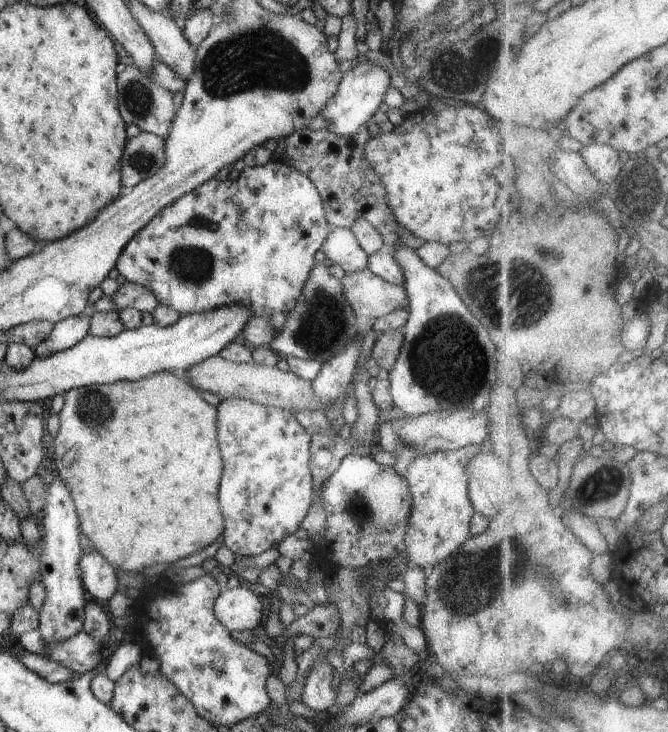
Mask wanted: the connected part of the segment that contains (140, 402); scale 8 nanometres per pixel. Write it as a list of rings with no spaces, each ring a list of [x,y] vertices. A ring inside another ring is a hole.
[[[160,371],[137,381],[121,380],[105,385],[90,385],[63,393],[65,402],[60,412],[59,430],[54,440],[54,462],[58,477],[70,489],[80,519],[79,527],[91,540],[92,547],[108,559],[119,572],[141,573],[152,564],[170,564],[200,552],[223,533],[224,521],[219,507],[218,489],[223,471],[223,460],[217,439],[217,408],[202,398],[196,388],[180,373]]]

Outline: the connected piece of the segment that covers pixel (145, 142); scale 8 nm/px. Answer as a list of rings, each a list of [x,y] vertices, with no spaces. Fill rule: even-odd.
[[[144,131],[128,139],[124,158],[121,160],[121,175],[125,191],[154,176],[165,162],[165,139],[161,136]]]

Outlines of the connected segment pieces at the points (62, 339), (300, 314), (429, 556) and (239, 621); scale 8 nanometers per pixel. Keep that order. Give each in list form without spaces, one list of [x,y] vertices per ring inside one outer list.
[[[74,315],[57,322],[48,338],[38,343],[35,353],[47,357],[64,349],[72,348],[89,334],[90,322],[86,315]]]
[[[316,263],[294,310],[268,347],[282,358],[295,356],[318,360],[322,364],[337,355],[358,334],[361,322],[344,298],[341,280],[332,276],[324,263]]]
[[[468,445],[458,450],[438,451],[420,455],[407,468],[404,478],[409,484],[413,503],[409,514],[409,525],[405,534],[410,565],[426,569],[452,556],[472,534],[473,504],[469,499],[468,462],[473,456],[486,453],[486,447]]]
[[[247,587],[224,588],[214,601],[216,618],[229,630],[254,630],[265,616],[261,598]]]

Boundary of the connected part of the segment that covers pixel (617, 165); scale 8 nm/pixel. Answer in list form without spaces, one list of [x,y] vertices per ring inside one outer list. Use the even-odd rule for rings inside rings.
[[[596,143],[584,147],[582,153],[596,176],[604,184],[609,186],[620,178],[623,166],[620,151],[617,148],[604,143]]]

